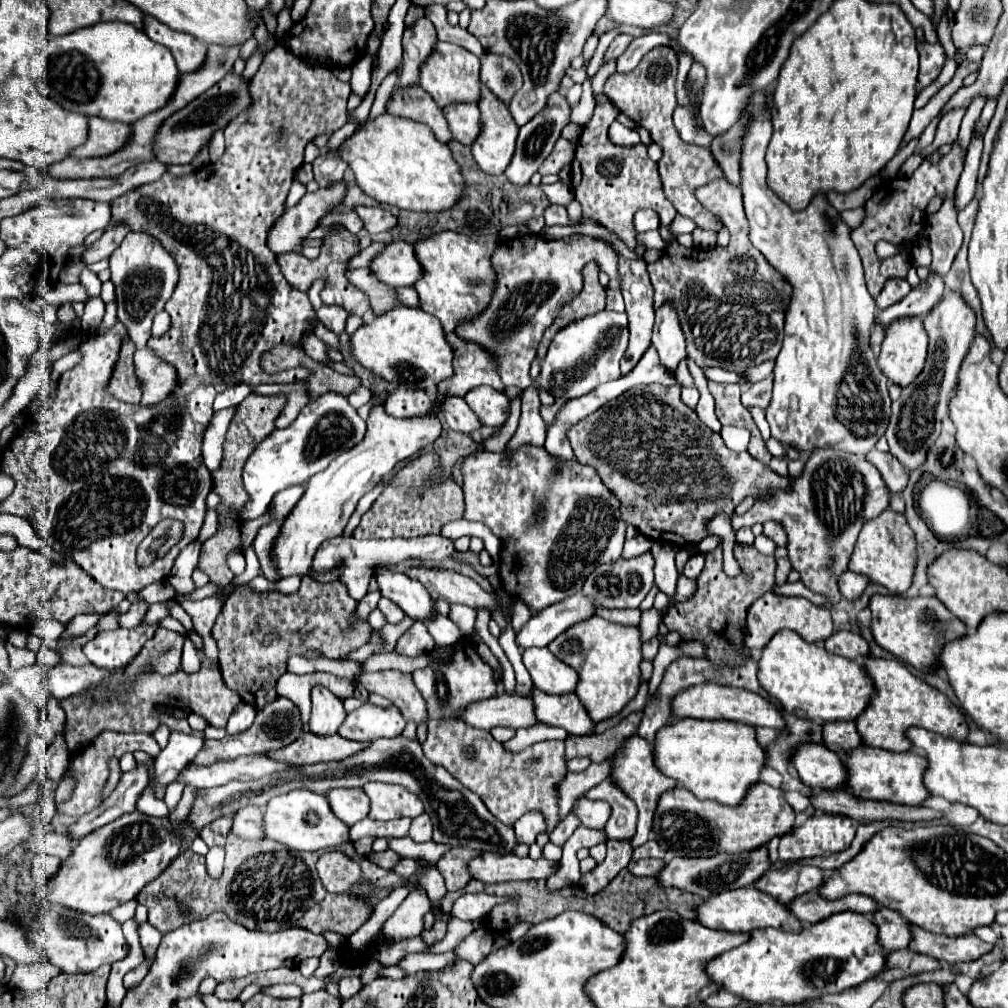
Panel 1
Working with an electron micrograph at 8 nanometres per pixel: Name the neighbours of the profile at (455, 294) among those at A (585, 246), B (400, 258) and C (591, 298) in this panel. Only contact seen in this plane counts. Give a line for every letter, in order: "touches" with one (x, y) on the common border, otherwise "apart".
A: touches (493, 291)
B: touches (420, 265)
C: apart

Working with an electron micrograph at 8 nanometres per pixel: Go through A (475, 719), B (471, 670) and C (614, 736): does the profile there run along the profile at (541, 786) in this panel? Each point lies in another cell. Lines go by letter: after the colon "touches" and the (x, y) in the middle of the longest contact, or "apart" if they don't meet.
A: touches (475, 726)
B: touches (444, 720)
C: touches (564, 750)

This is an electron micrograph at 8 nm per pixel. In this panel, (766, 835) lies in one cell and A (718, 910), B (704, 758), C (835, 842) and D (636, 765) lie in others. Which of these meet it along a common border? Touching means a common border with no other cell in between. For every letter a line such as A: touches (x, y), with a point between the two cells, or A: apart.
A: apart
B: touches (713, 799)
C: touches (788, 834)
D: touches (656, 808)

